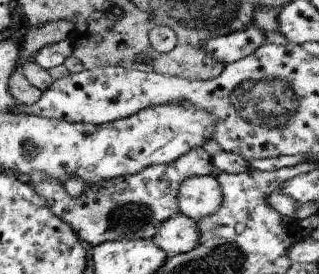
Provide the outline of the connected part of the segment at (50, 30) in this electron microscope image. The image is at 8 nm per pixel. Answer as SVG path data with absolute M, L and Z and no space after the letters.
M68 19L46 22L38 27L24 27L19 35L24 46L19 49L20 62L27 60L43 46L69 38L74 32L74 23Z

